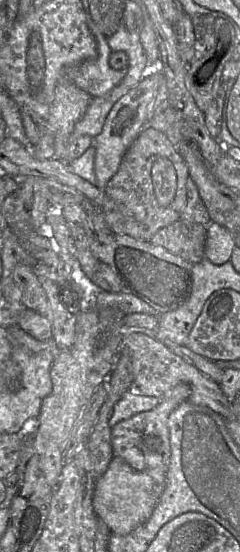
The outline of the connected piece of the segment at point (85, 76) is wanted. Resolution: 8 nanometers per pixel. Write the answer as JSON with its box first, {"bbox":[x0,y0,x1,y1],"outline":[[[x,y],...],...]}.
{"bbox":[67,25,126,96],"outline":[[[93,25],[90,30],[97,43],[97,55],[81,64],[67,69],[69,79],[83,90],[102,96],[118,85],[126,75],[126,69],[114,70],[109,65],[112,51],[107,39]]]}

